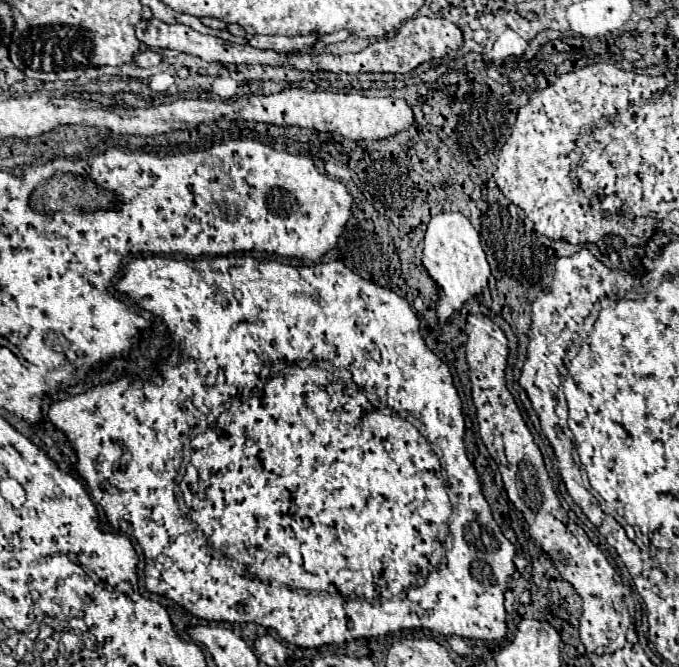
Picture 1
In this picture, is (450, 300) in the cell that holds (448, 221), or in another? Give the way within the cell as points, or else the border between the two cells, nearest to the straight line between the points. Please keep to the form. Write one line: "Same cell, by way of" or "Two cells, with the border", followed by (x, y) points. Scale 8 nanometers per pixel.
Same cell, by way of (449, 261)

